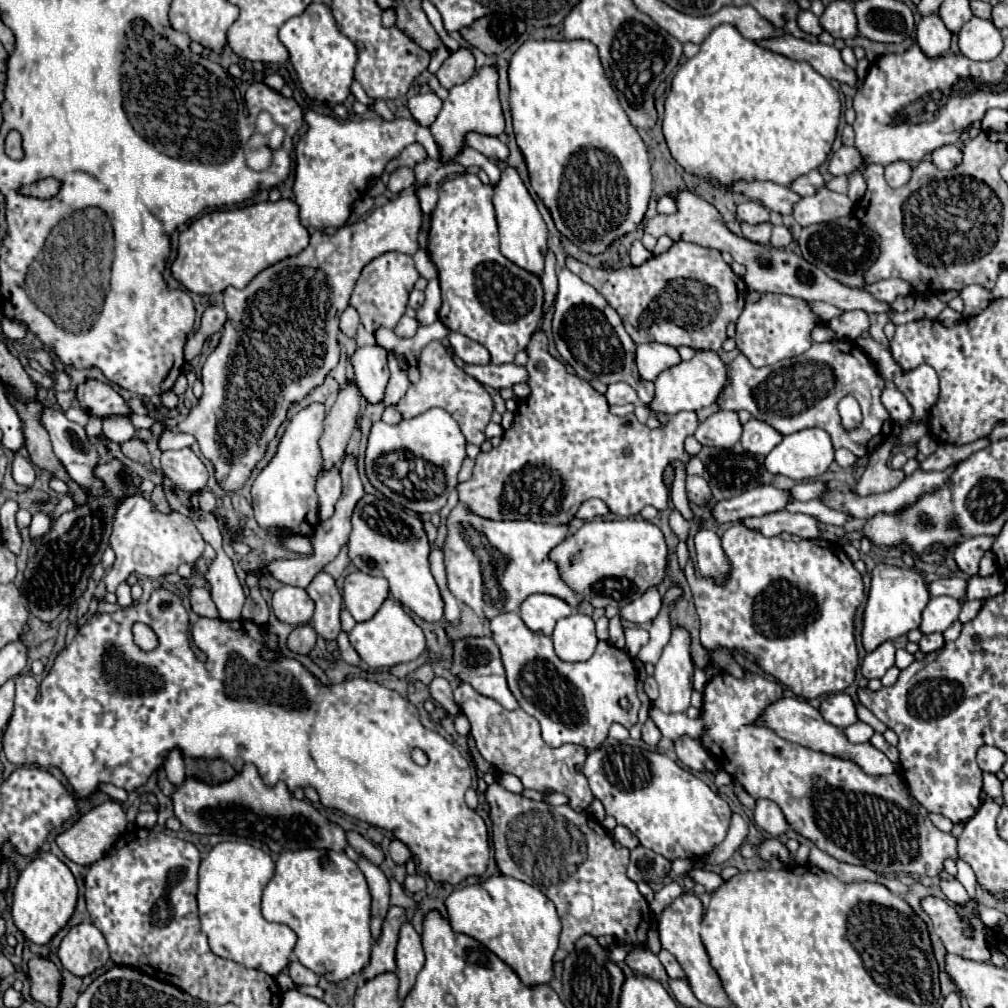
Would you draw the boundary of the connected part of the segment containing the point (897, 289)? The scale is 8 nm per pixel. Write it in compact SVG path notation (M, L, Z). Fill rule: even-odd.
M885 279L873 285L865 285L861 289L875 295L875 299L879 299L881 303L893 303L899 295L911 295L911 285L901 279Z

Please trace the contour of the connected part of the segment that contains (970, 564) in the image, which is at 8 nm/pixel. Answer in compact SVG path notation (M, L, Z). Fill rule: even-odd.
M979 535L979 537L971 537L971 539L965 539L965 541L959 541L955 545L955 551L953 551L959 569L963 573L967 573L969 577L977 575L979 561L991 549L993 541L995 541L995 537L989 537L989 535Z

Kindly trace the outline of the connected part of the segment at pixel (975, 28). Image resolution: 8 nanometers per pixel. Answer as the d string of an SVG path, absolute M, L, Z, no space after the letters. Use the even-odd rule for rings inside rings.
M971 17L959 31L959 49L973 61L991 61L1001 53L1003 39L991 21Z

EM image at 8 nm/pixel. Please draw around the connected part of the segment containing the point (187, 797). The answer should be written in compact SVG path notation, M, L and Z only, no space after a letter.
M245 763L233 779L217 785L207 785L197 777L185 777L183 785L175 789L171 799L175 817L191 833L229 833L249 837L261 841L273 853L297 851L307 847L343 851L347 845L345 831L339 825L325 819L307 799L295 799L285 783L277 783L273 787L265 785L253 763Z

